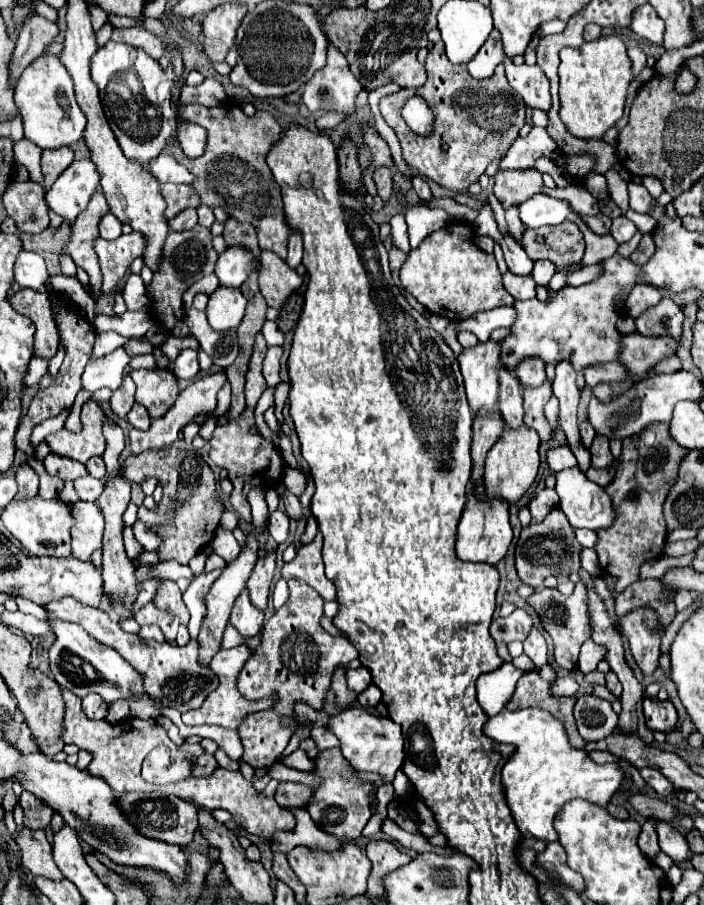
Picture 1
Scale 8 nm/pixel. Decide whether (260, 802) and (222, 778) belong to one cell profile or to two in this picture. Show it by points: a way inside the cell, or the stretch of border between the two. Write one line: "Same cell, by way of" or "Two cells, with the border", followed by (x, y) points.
Same cell, by way of (241, 795)

